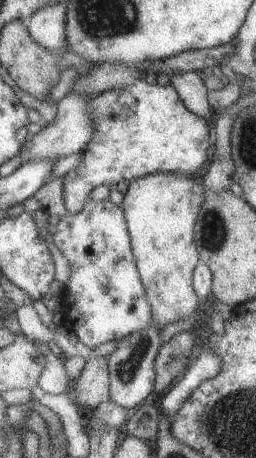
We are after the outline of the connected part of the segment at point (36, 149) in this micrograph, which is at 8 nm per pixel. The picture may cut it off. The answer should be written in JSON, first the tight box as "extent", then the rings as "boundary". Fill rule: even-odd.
{"extent":[18,92,92,166],"boundary":[[[82,92],[67,94],[56,101],[56,113],[51,123],[46,124],[28,142],[24,142],[18,152],[20,166],[28,164],[30,160],[40,160],[40,158],[50,158],[50,160],[60,160],[70,154],[76,154],[84,148],[84,144],[92,138],[92,118],[88,114],[88,97],[83,97]]]}

